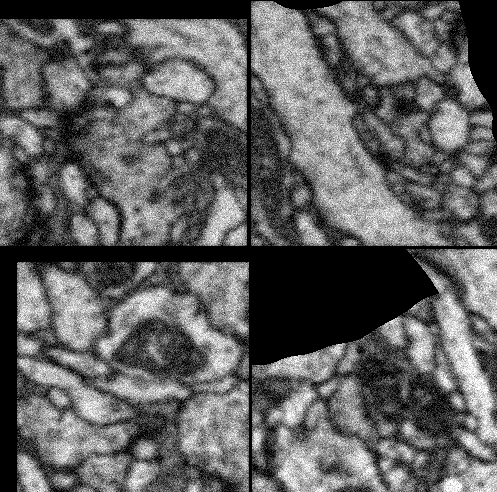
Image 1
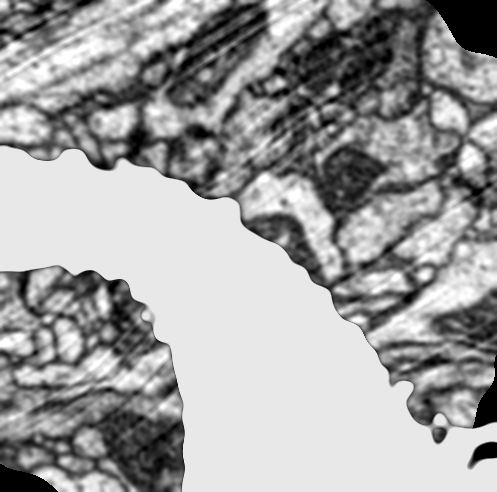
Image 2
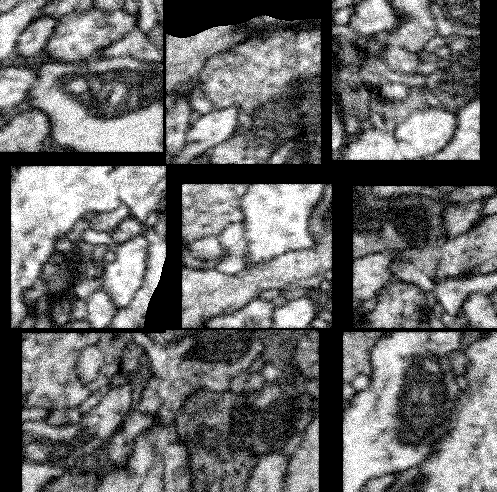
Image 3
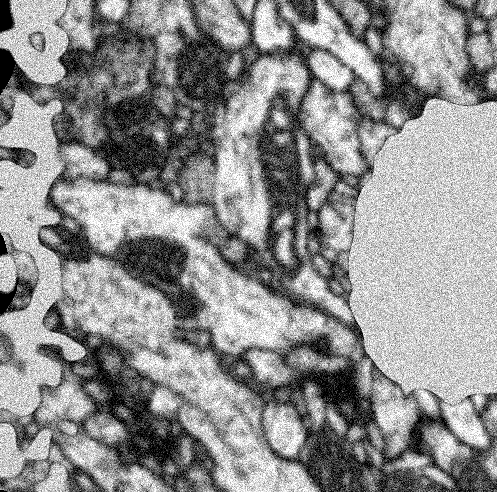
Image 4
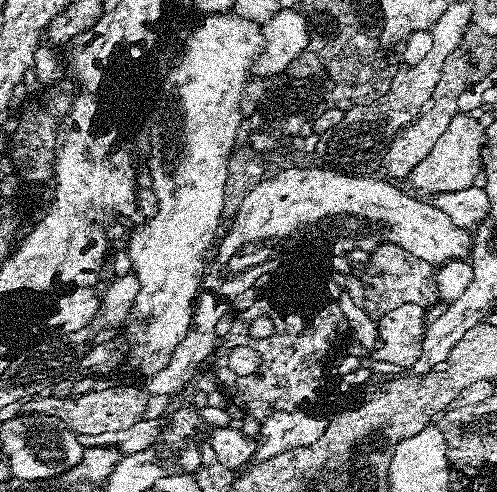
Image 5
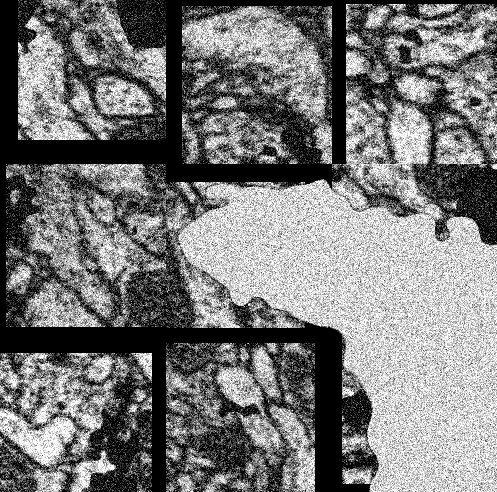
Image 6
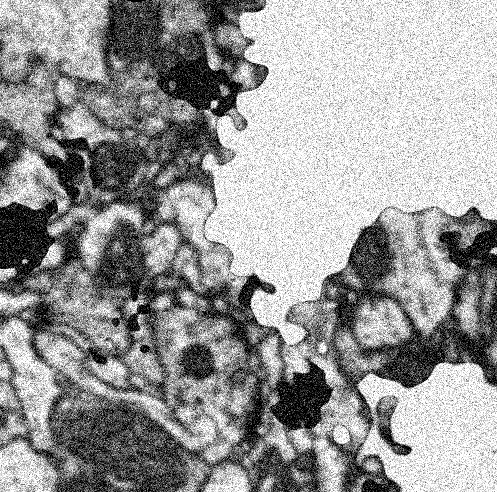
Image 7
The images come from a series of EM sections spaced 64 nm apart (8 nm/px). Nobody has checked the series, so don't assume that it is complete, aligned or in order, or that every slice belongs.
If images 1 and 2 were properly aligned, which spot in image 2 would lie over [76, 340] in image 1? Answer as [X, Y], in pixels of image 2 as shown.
[356, 260]

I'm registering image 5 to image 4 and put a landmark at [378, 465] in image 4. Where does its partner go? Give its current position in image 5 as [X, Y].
[57, 396]

